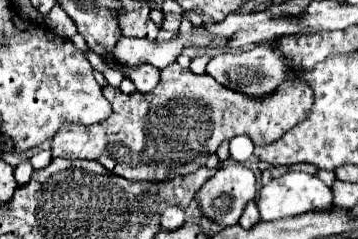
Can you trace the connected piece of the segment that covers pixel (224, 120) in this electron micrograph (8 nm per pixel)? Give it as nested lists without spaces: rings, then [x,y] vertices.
[[[171,63],[163,69],[159,85],[149,93],[131,93],[125,95],[113,87],[103,87],[103,95],[109,99],[113,113],[103,121],[91,127],[77,123],[63,123],[55,133],[51,143],[51,155],[61,159],[91,159],[99,161],[107,171],[131,179],[131,181],[163,181],[179,175],[187,175],[205,165],[207,157],[217,151],[223,141],[233,139],[235,135],[247,135],[253,145],[269,145],[277,141],[287,129],[297,125],[311,111],[313,91],[307,83],[299,79],[285,81],[279,91],[265,99],[253,99],[243,93],[231,91],[221,83],[213,81],[211,75],[195,75],[179,63]]]

